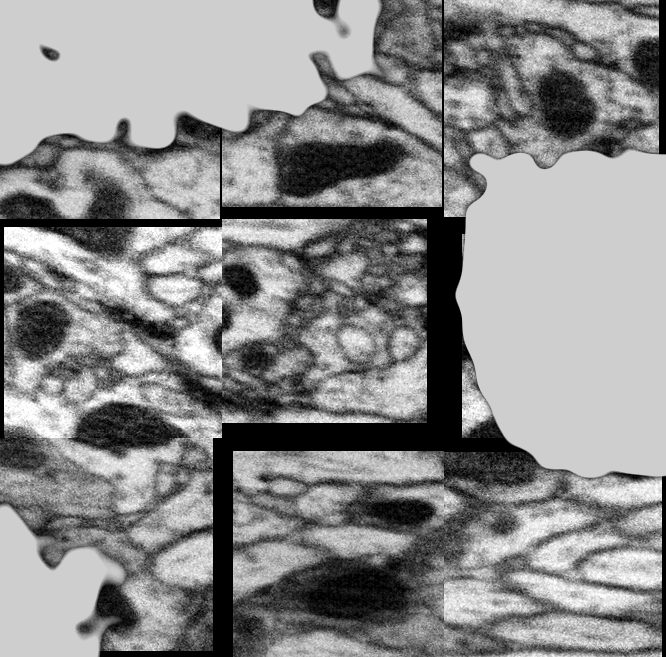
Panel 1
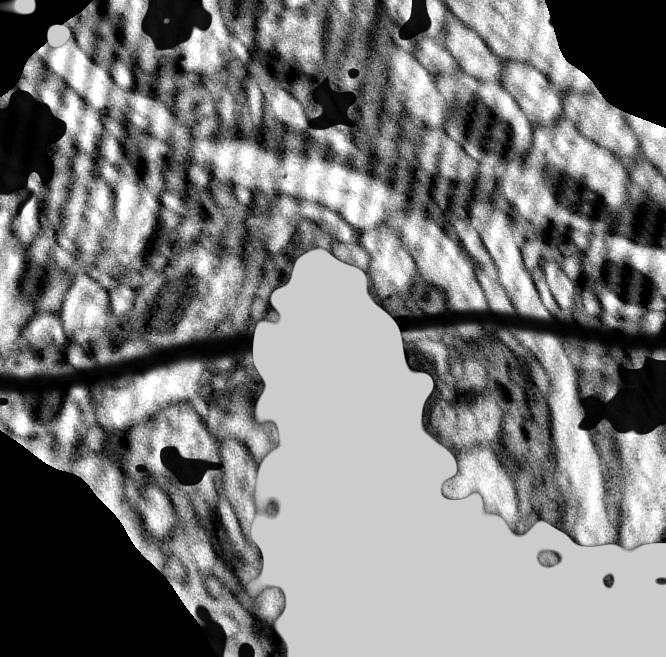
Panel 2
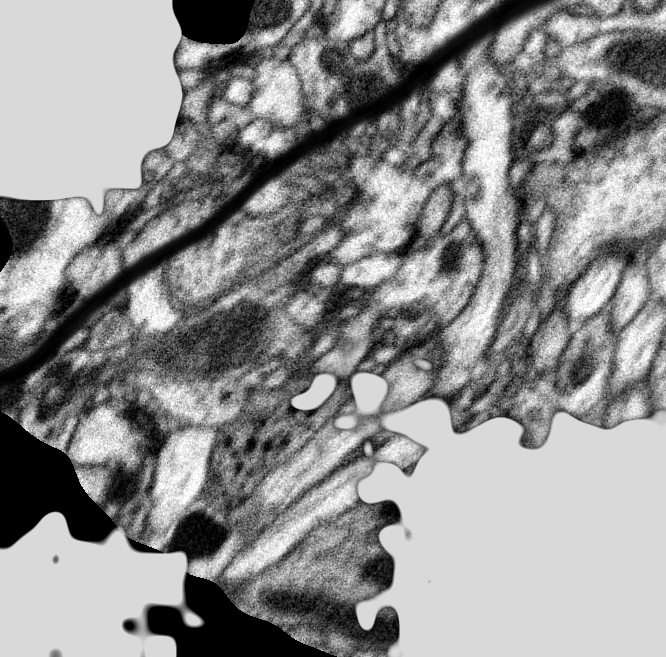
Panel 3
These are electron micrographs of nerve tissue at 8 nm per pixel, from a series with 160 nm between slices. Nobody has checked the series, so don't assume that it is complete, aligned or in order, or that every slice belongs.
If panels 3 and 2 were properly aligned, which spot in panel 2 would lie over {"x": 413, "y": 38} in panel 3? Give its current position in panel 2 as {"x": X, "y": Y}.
{"x": 125, "y": 243}

